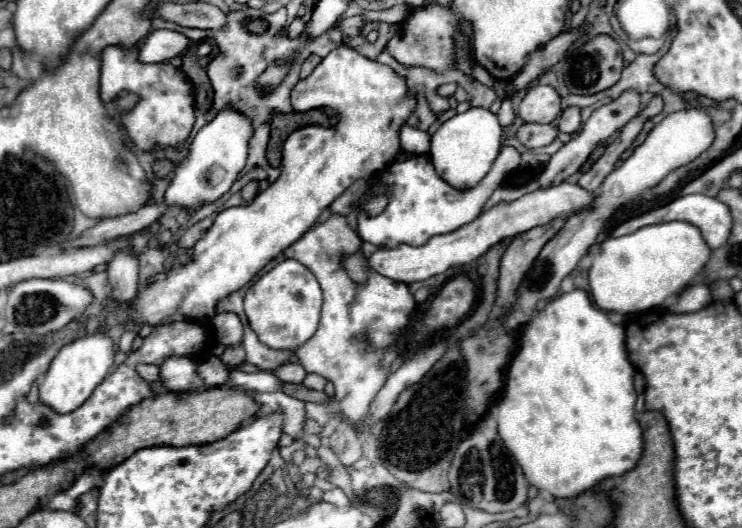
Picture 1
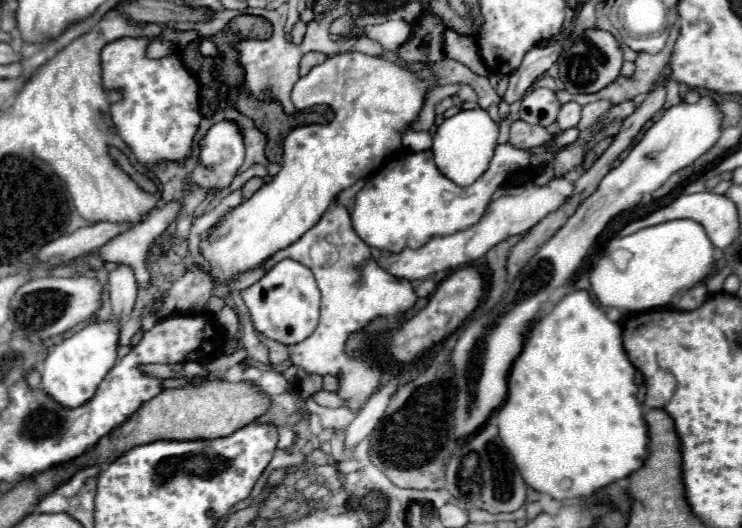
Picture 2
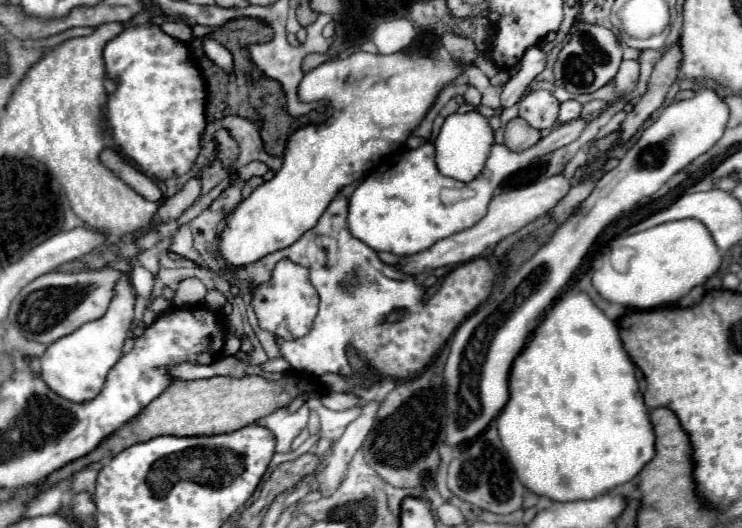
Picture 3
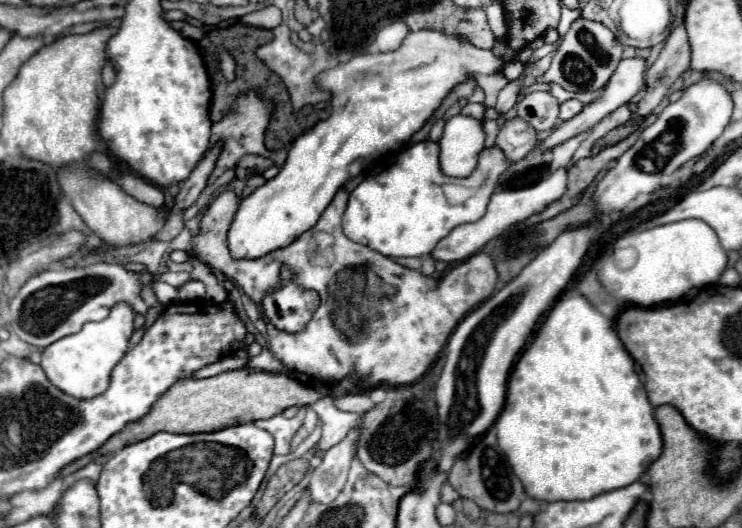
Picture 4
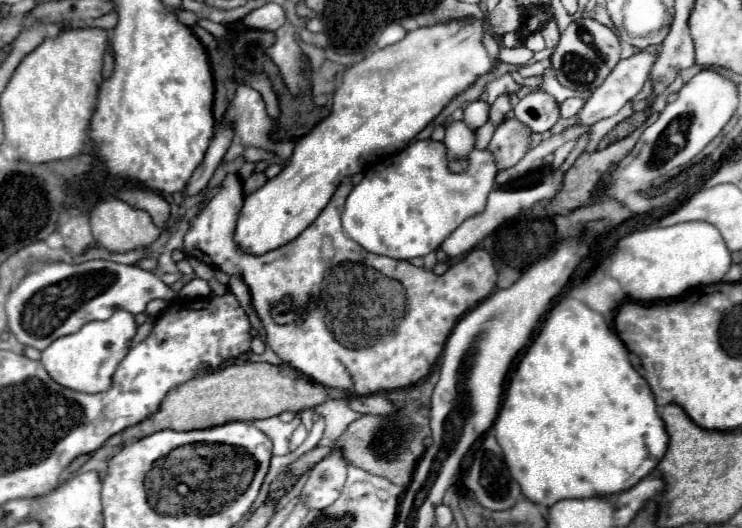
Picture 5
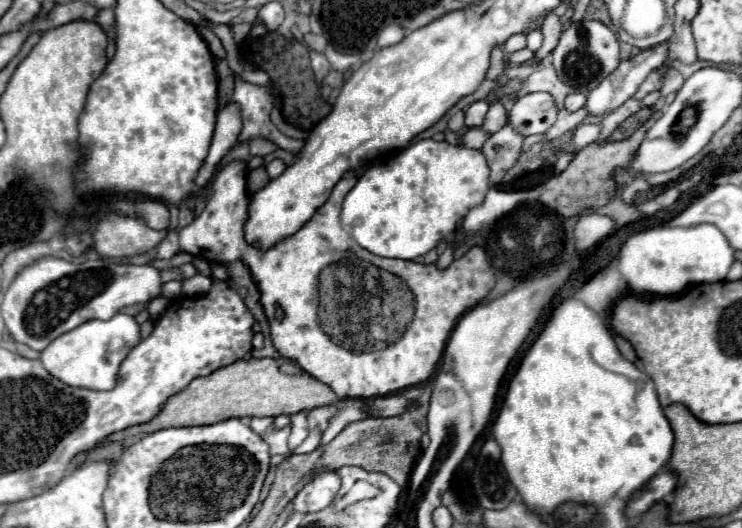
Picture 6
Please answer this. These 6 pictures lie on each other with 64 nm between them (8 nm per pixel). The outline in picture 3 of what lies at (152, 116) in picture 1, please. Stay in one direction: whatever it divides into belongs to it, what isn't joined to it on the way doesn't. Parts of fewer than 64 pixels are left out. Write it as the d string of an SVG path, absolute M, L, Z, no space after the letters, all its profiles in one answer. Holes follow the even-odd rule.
M148 14L132 18L138 28L126 28L120 36L110 40L104 48L106 78L116 82L116 92L108 98L108 122L112 136L126 156L130 156L144 174L152 174L160 180L176 174L186 174L194 164L200 150L200 134L206 126L204 118L204 80L194 64L190 64L188 48L180 40L164 34L158 26L148 22Z

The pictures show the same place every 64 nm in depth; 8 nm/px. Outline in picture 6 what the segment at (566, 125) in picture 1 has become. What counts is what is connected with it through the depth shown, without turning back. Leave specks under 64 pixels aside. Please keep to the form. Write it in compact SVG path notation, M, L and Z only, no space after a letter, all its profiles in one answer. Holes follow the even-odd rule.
M578 92L578 94L570 94L570 96L566 98L564 108L566 108L568 112L576 112L576 110L580 110L584 104L586 104L586 96Z

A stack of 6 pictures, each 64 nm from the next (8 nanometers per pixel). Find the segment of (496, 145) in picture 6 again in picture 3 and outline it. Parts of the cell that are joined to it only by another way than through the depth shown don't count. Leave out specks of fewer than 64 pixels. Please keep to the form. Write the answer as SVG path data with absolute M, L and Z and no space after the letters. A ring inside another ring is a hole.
M514 118L506 124L506 132L504 132L504 146L508 146L514 152L526 150L530 146L534 146L540 140L540 130L528 126L522 118Z

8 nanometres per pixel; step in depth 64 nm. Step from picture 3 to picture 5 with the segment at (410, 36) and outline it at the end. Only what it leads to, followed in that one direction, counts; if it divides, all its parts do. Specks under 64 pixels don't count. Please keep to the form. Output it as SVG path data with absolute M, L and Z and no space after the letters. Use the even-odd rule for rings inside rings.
M392 24L392 26L386 26L378 38L378 48L386 48L390 44L396 44L400 42L402 38L406 36L406 30L400 26L400 24Z

